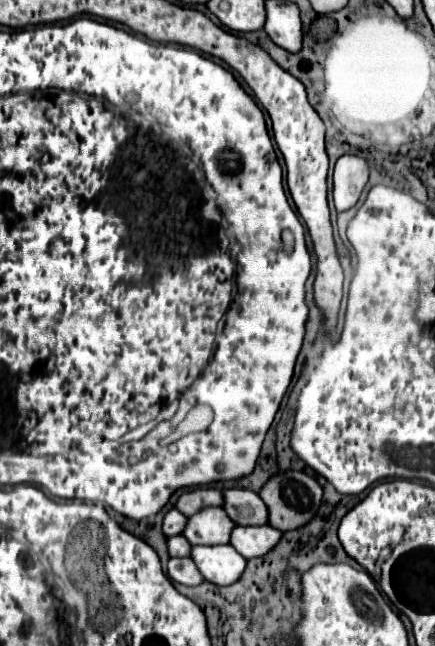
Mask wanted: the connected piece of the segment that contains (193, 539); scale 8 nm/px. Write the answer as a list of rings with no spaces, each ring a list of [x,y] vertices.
[[[202,507],[198,513],[188,517],[182,535],[190,545],[220,545],[228,543],[234,523],[222,507]]]

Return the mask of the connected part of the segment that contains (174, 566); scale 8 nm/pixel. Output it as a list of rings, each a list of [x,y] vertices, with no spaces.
[[[172,557],[168,561],[168,577],[182,585],[200,585],[204,581],[190,557]]]

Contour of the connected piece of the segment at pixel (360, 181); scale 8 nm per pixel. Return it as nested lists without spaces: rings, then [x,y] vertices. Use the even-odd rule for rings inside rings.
[[[342,155],[334,167],[334,205],[338,211],[354,207],[368,181],[368,165],[362,157]]]

